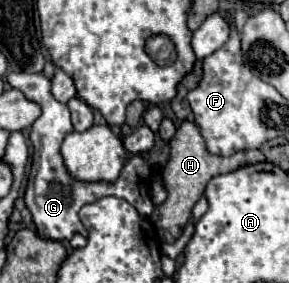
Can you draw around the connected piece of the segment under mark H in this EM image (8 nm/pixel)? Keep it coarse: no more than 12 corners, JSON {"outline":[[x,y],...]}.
{"outline":[[183,121],[163,167],[167,199],[157,229],[175,241],[211,177],[265,155],[217,157],[195,123]]}

